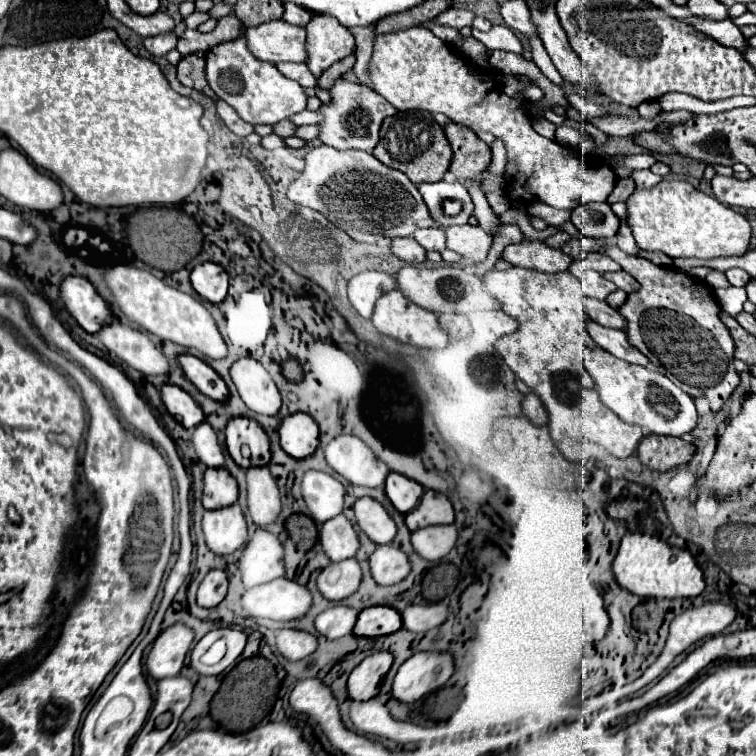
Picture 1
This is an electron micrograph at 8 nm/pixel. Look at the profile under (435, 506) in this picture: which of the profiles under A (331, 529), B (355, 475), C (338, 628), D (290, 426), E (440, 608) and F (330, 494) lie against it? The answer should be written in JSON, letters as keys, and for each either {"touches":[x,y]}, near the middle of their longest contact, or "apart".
{"A":"apart","B":"apart","C":"apart","D":"apart","E":"apart","F":"apart"}

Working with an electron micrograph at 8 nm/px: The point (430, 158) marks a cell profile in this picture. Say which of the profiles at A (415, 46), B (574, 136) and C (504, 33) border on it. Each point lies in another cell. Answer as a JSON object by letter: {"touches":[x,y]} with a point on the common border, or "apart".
{"A":{"touches":[417,109]},"B":"apart","C":"apart"}

